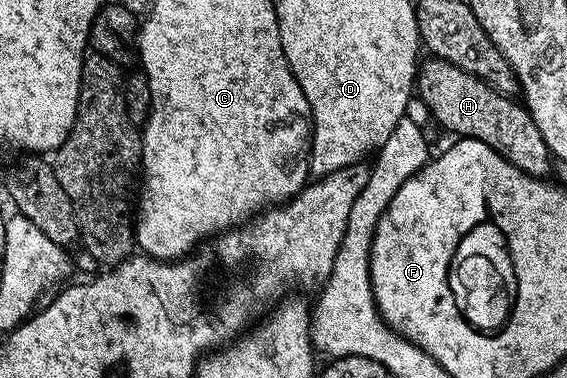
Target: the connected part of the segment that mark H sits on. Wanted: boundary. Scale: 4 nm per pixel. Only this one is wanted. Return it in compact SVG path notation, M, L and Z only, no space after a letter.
M432 56L426 57L426 59L426 62L424 59L420 63L415 79L415 90L417 96L427 104L429 115L435 124L437 122L441 127L453 133L453 136L483 140L483 144L495 148L495 152L499 152L499 156L503 156L511 164L515 164L515 168L527 172L533 178L545 178L548 175L549 162L551 163L549 149L539 128L535 128L535 120L520 101L514 100L508 94L501 94L484 80L447 60Z

